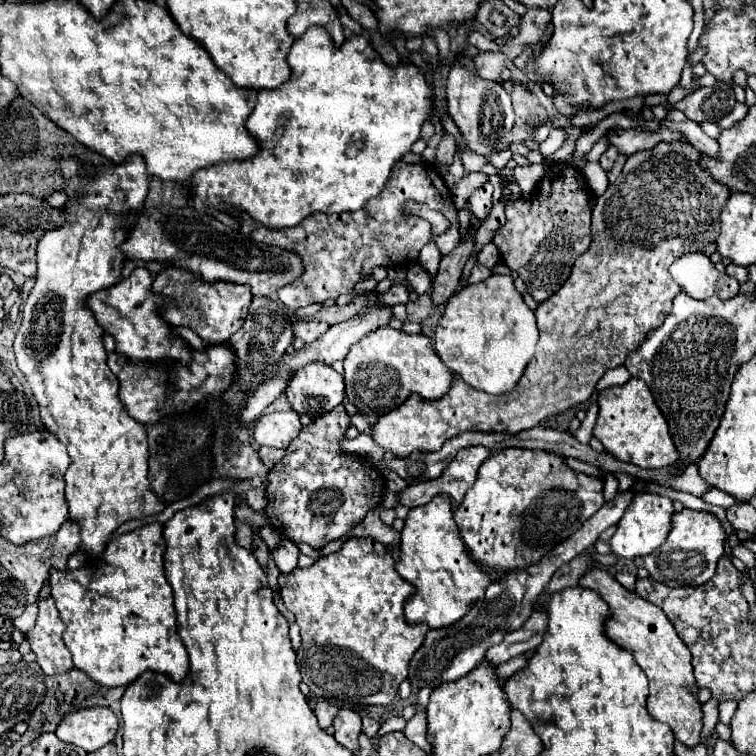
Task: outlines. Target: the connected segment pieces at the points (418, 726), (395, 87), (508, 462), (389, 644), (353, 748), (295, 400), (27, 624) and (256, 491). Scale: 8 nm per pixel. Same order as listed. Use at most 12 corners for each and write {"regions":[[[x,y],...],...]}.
{"regions":[[[415,704],[417,712],[407,722],[403,734],[413,744],[431,754],[425,708]],[[309,28],[261,90],[259,152],[191,206],[267,228],[361,210],[427,122],[413,64]],[[503,448],[455,510],[473,562],[537,564],[603,504],[599,476]],[[349,538],[279,576],[317,698],[387,706],[427,624],[391,552]],[[339,710],[333,736],[349,752],[359,750],[361,716]],[[309,364],[289,380],[295,412],[317,418],[343,402],[331,366]],[[37,604],[15,618],[15,628],[27,634],[37,620]],[[261,488],[247,492],[247,504],[255,512],[267,506],[265,492]]]}

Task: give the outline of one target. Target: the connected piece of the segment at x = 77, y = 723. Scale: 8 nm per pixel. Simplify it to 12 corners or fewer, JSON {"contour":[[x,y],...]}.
{"contour":[[89,708],[65,716],[55,734],[95,752],[113,742],[115,714]]}

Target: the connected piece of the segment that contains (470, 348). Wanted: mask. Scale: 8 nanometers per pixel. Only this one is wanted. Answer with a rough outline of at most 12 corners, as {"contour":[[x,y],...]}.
{"contour":[[513,278],[447,300],[435,350],[469,386],[511,392],[535,314]]}

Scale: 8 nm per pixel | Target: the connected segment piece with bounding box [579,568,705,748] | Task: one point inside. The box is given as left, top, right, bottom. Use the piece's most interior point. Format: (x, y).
(640, 627)

